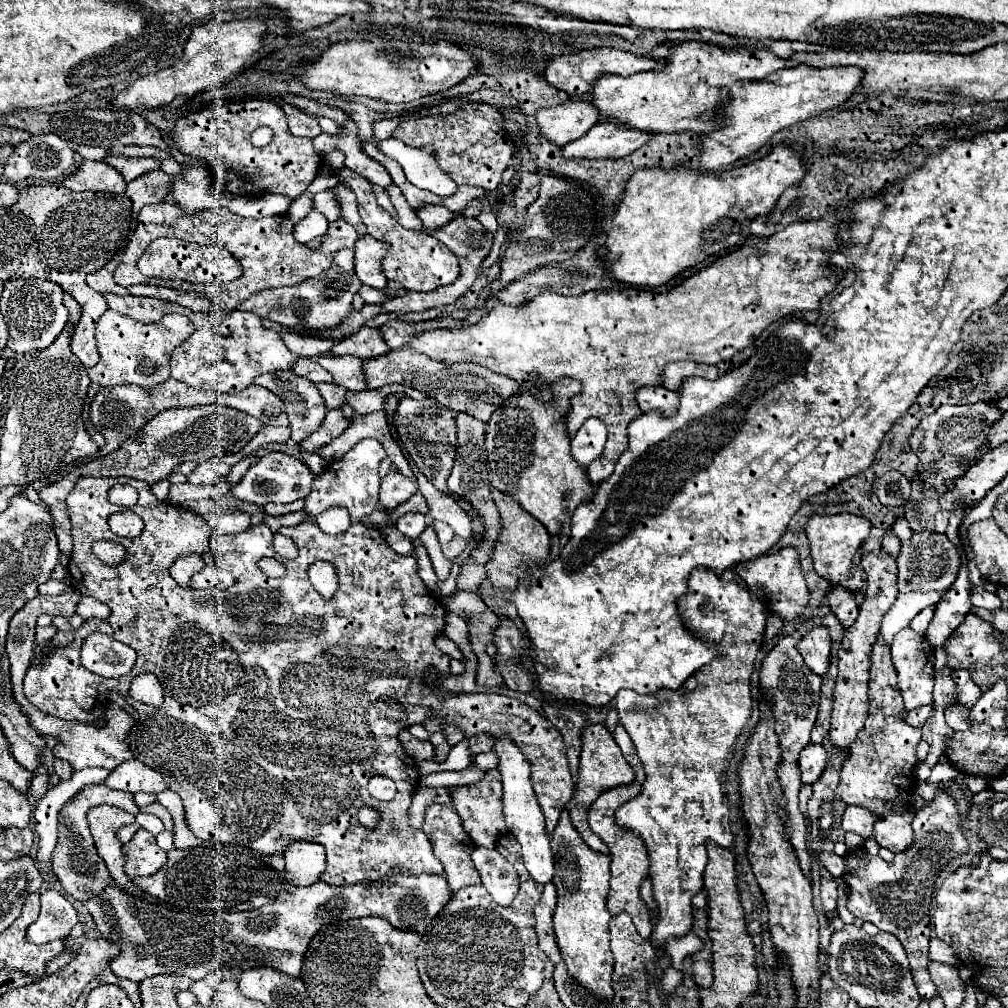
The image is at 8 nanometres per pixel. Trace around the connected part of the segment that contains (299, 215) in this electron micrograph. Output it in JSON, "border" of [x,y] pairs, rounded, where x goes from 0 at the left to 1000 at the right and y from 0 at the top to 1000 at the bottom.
{"border":[[[299,191],[299,193],[289,201],[289,207],[287,207],[289,219],[291,219],[291,221],[299,219],[309,207],[311,207],[311,195],[309,195],[307,191]]]}

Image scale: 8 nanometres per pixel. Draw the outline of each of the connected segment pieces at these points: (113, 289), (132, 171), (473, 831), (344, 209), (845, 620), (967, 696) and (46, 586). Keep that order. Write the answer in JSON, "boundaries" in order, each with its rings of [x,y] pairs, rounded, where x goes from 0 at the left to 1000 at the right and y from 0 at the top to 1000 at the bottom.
{"boundaries":[[[[118,247],[115,251],[116,253],[114,253],[108,261],[104,261],[104,263],[102,263],[100,267],[96,267],[95,270],[88,271],[86,277],[84,277],[84,281],[86,281],[90,287],[98,289],[98,291],[104,291],[104,289],[106,289],[106,291],[116,291],[116,293],[128,293],[124,285],[116,283],[113,279],[114,265],[116,265],[116,261],[120,259],[122,251],[123,247]]],[[[106,154],[104,160],[112,164],[128,182],[132,176],[138,176],[138,172],[144,172],[144,168],[158,166],[158,158],[130,158],[124,154]]],[[[493,762],[487,763],[487,767],[481,767],[479,772],[470,778],[446,781],[448,799],[453,809],[457,811],[461,818],[461,826],[467,830],[471,838],[479,840],[491,840],[491,832],[503,824],[498,803],[498,775],[497,768]]],[[[336,184],[330,188],[336,195],[336,201],[338,201],[338,213],[354,227],[356,233],[362,233],[362,223],[360,219],[354,219],[354,197],[352,197],[352,191],[346,188],[346,184]]],[[[826,580],[822,584],[822,588],[820,588],[820,594],[822,594],[824,606],[830,610],[830,614],[834,616],[834,620],[836,622],[846,620],[846,616],[850,614],[850,606],[852,606],[846,588],[844,586],[838,586],[832,580]]],[[[943,666],[943,674],[949,680],[947,686],[947,695],[943,699],[957,699],[959,703],[963,703],[967,699],[967,695],[973,691],[973,684],[969,684],[969,680],[963,676],[963,670],[957,666]]],[[[53,574],[39,580],[41,590],[57,590],[57,588],[63,588],[64,584],[66,584],[66,580],[63,576],[53,576]]]]}

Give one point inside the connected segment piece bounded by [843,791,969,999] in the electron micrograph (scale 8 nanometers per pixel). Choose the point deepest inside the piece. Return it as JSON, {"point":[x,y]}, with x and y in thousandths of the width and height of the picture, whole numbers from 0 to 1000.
{"point":[889,889]}

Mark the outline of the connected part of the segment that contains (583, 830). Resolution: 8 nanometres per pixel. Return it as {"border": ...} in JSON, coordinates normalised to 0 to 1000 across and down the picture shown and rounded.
{"border":[[[582,719],[578,725],[576,725],[576,751],[574,751],[574,769],[572,769],[572,777],[570,777],[570,787],[568,787],[568,793],[563,797],[563,803],[564,803],[564,809],[566,809],[566,814],[568,818],[572,820],[572,824],[576,826],[576,830],[580,832],[580,836],[602,848],[602,838],[586,824],[584,816],[582,816],[582,805],[586,801],[586,797],[600,785],[600,783],[606,783],[606,781],[612,781],[612,779],[622,779],[630,773],[630,767],[626,763],[626,759],[620,755],[616,743],[612,741],[608,729],[602,725],[600,719]]]}

